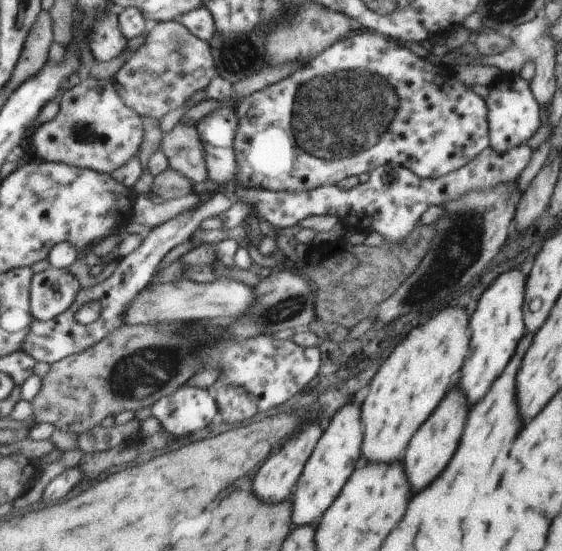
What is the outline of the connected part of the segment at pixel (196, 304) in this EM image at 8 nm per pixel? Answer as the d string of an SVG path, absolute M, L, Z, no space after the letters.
M214 277L206 283L193 283L192 281L178 281L178 283L150 283L146 285L134 303L130 303L126 311L127 324L154 324L156 322L188 323L196 320L211 321L219 317L238 317L250 311L254 305L254 287L250 287L228 277Z

